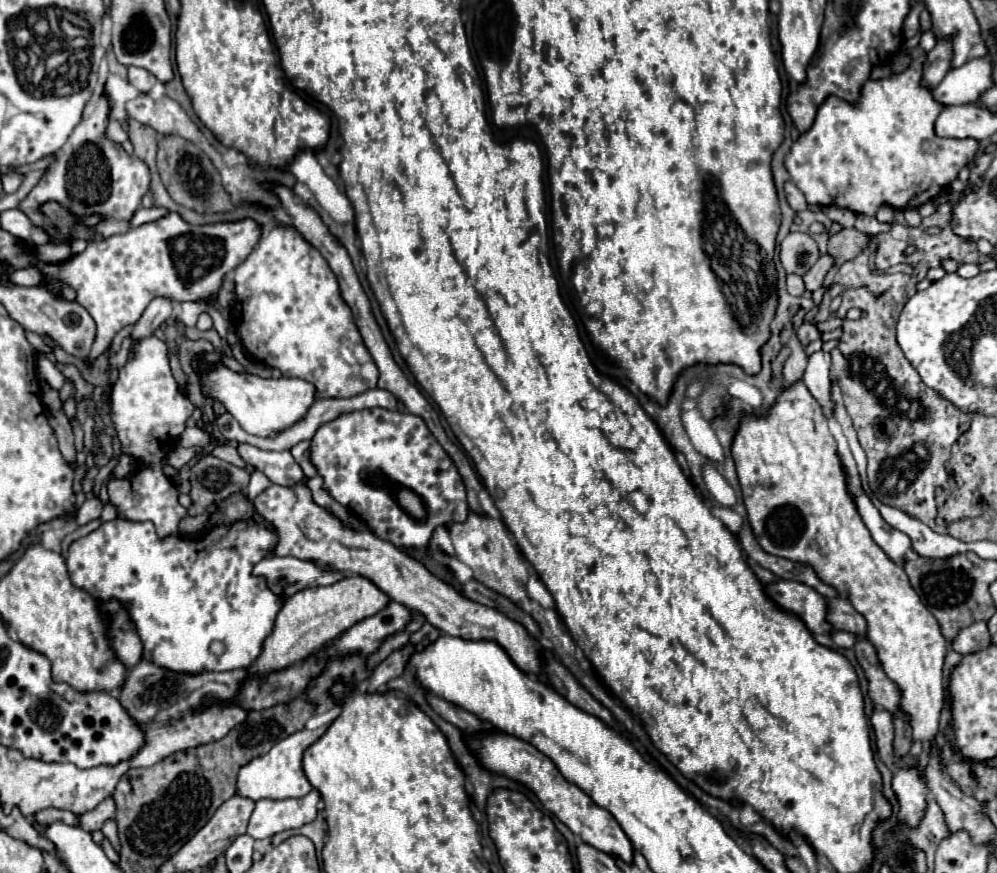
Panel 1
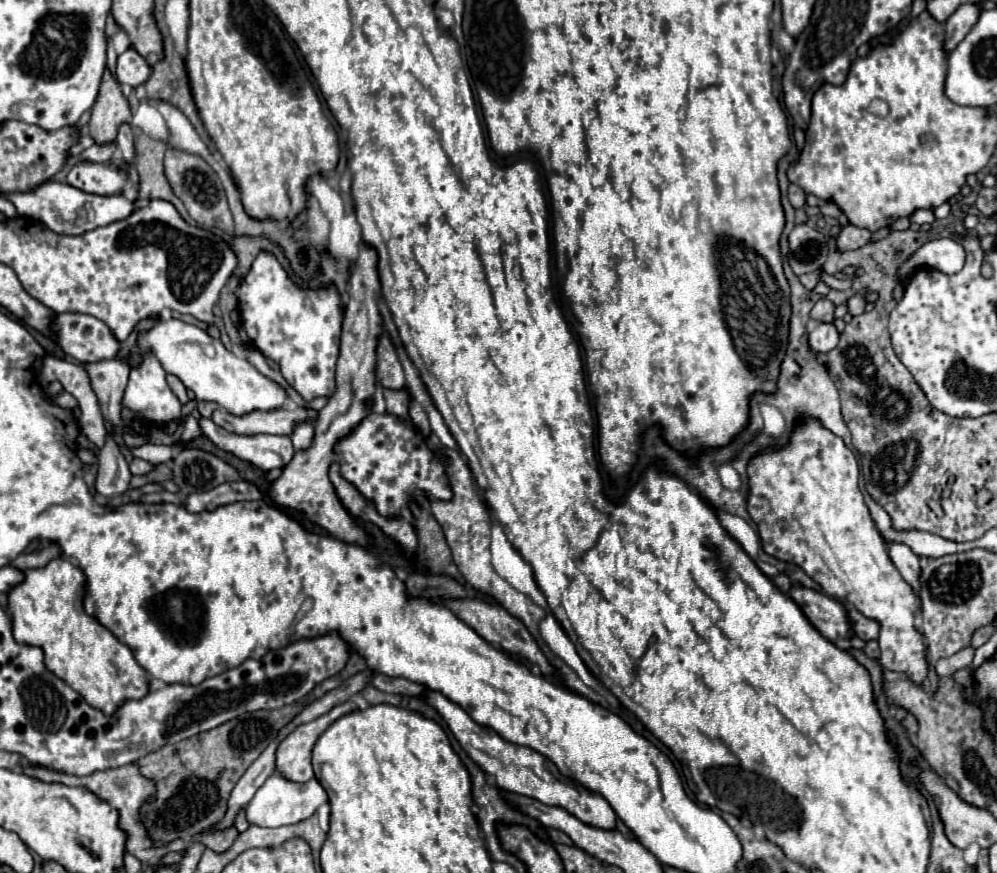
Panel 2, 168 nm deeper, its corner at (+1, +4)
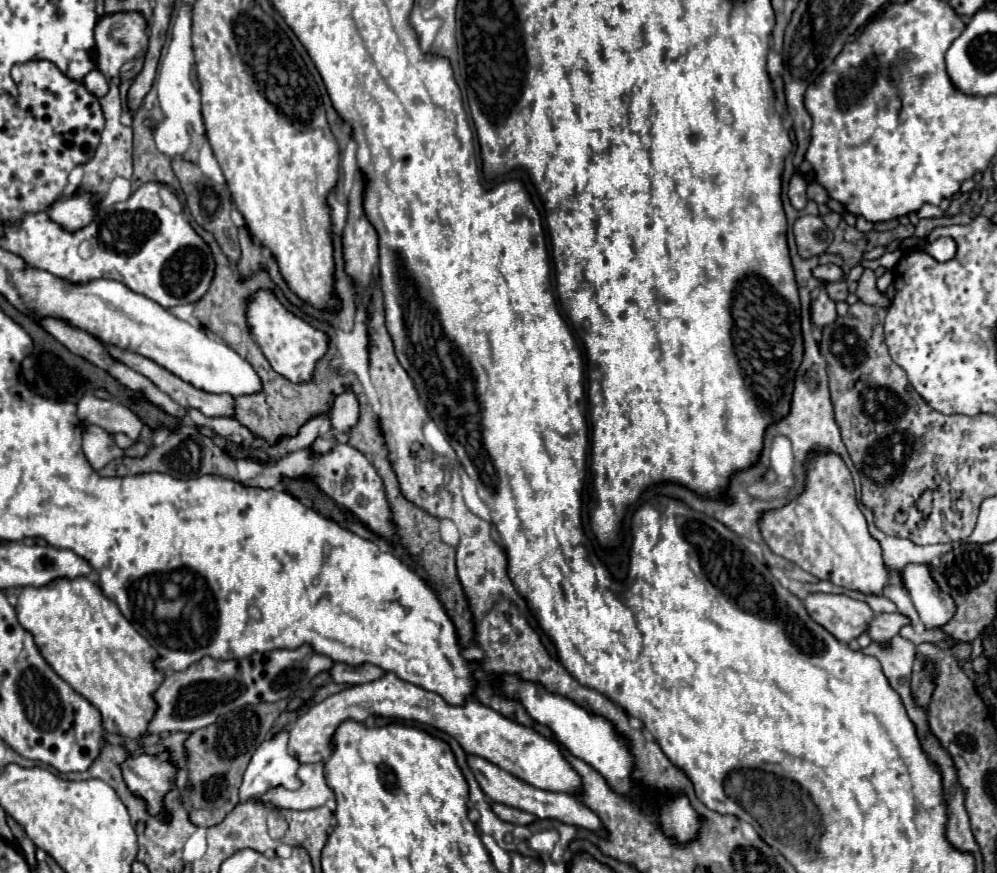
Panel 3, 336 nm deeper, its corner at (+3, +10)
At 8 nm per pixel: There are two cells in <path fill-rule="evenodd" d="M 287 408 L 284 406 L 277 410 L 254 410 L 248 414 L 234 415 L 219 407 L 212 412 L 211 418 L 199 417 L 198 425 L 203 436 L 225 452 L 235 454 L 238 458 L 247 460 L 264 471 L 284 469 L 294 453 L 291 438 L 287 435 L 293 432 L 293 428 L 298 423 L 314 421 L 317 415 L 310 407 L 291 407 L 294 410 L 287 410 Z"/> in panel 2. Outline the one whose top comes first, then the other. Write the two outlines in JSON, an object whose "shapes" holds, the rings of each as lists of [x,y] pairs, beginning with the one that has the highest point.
{"shapes":[[[[219,407],[211,414],[213,422],[237,435],[288,435],[298,423],[314,421],[317,413],[310,407],[277,408],[277,410],[254,410],[248,414],[234,415]]],[[[199,417],[198,425],[203,436],[225,452],[247,460],[261,470],[284,469],[293,458],[291,438],[287,435],[237,435],[225,430],[211,418]]]]}

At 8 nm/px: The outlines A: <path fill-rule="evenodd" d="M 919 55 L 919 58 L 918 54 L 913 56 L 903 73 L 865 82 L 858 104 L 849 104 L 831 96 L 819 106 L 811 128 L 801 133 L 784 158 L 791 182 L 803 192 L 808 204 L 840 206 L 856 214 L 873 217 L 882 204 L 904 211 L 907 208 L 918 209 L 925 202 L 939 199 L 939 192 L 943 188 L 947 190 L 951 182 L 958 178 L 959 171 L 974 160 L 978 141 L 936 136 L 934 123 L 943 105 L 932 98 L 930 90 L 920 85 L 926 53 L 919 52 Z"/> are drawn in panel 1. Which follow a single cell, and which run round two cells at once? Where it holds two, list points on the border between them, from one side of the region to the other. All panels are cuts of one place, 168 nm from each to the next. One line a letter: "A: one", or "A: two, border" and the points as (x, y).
A: one

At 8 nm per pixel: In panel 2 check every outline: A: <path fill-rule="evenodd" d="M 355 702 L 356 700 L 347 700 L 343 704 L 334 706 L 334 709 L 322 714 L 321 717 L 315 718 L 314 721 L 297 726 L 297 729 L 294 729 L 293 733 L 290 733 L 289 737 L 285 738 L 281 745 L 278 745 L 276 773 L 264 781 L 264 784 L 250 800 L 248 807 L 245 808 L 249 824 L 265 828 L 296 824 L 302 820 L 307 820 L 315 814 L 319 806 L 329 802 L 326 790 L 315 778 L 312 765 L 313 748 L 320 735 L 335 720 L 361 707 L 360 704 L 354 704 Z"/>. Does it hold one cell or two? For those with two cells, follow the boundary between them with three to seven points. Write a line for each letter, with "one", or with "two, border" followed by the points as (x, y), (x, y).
A: two, border (276, 772), (292, 781), (303, 782), (311, 777), (314, 778)

